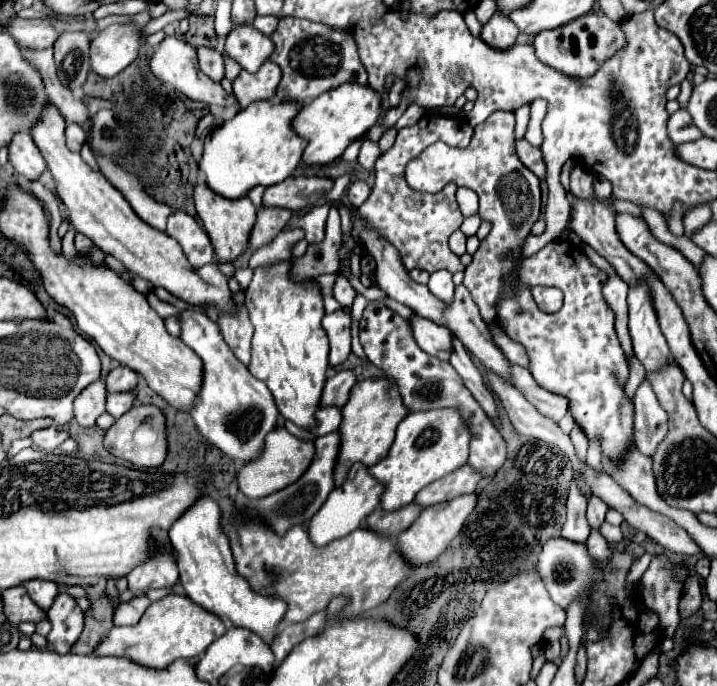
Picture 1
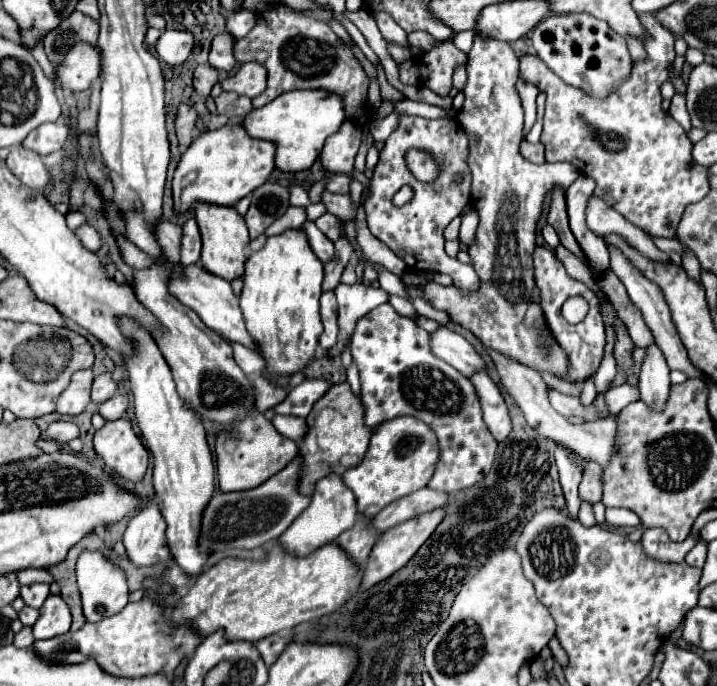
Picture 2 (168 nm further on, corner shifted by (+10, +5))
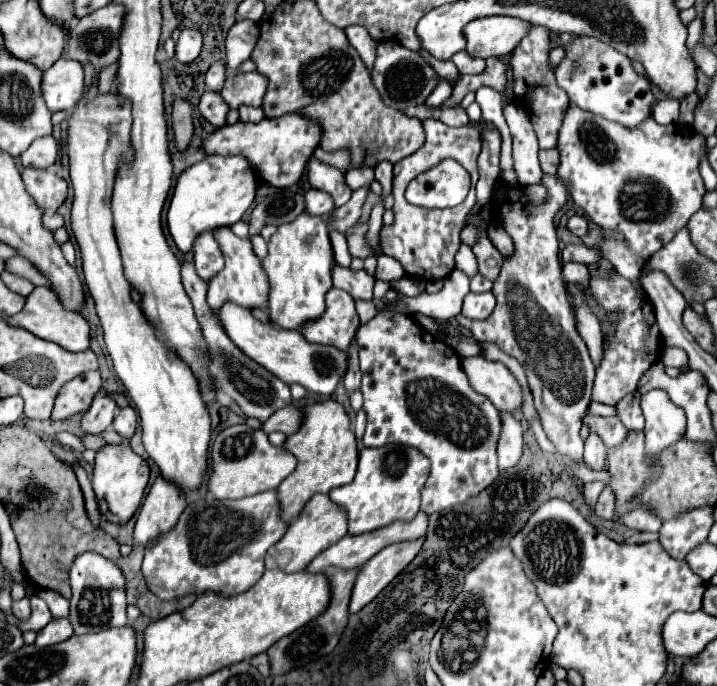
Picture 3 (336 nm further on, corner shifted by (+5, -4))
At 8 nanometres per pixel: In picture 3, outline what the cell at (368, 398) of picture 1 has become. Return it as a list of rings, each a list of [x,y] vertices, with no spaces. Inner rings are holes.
[[[335,400],[319,402],[313,406],[307,406],[303,410],[303,422],[299,430],[291,436],[287,436],[283,448],[291,452],[297,458],[297,468],[291,476],[287,476],[277,486],[277,500],[281,508],[281,520],[285,524],[291,524],[301,508],[307,504],[307,500],[313,494],[327,494],[329,488],[345,486],[349,480],[353,480],[353,474],[357,470],[357,440],[351,430],[351,420],[341,404]]]

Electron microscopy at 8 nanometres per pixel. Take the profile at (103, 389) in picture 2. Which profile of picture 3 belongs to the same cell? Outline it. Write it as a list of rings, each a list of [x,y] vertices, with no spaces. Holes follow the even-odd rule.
[[[109,396],[95,398],[91,408],[81,418],[83,434],[103,434],[113,424],[115,408],[117,408],[117,404],[113,398],[109,398]]]

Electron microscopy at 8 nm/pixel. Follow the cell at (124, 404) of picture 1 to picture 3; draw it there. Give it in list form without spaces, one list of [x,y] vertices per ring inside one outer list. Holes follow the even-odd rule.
[[[125,406],[125,408],[119,410],[119,414],[113,420],[113,430],[119,436],[123,436],[125,440],[129,440],[135,434],[135,430],[137,430],[137,412],[135,412],[133,406]]]

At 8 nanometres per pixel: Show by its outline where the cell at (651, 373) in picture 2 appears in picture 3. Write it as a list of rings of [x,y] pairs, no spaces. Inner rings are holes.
[[[649,390],[643,394],[641,410],[645,416],[645,456],[653,468],[661,452],[685,434],[685,412],[669,400],[665,390]]]

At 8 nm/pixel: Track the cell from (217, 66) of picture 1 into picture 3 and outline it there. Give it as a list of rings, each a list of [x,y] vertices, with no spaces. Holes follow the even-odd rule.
[[[205,92],[199,100],[199,112],[203,114],[205,120],[209,120],[213,126],[225,126],[227,124],[227,112],[229,106],[225,104],[225,100],[221,98],[221,94],[217,92]]]

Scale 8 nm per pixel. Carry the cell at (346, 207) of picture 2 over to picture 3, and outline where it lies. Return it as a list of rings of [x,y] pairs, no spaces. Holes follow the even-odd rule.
[[[309,188],[305,192],[305,210],[309,214],[313,214],[313,216],[325,216],[333,208],[335,208],[333,198],[327,192],[321,192],[321,190],[315,190],[315,188]]]

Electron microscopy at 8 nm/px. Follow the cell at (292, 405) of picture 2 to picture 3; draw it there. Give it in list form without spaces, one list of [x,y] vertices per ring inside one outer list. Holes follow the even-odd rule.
[[[285,406],[277,410],[267,422],[261,424],[261,430],[271,434],[271,432],[283,432],[283,434],[293,434],[297,432],[299,424],[303,420],[303,412],[297,406]]]

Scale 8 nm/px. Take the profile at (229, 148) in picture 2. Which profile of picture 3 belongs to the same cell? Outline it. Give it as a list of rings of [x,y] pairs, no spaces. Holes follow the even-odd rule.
[[[207,156],[187,168],[175,184],[173,200],[167,212],[167,228],[179,252],[187,254],[201,232],[233,226],[253,204],[257,190],[255,170],[243,156]]]

